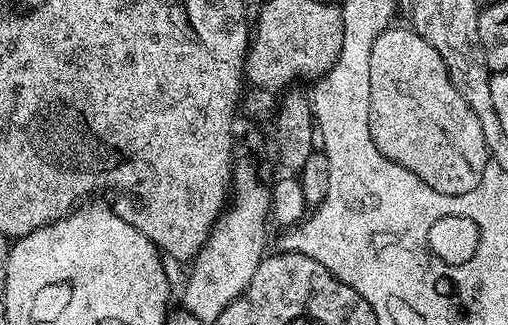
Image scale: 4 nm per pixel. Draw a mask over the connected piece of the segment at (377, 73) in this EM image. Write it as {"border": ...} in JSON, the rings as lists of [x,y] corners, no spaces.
{"border":[[[409,27],[388,28],[372,43],[368,131],[380,155],[408,167],[440,195],[464,195],[482,181],[488,150],[480,119],[456,91],[436,47]]]}

